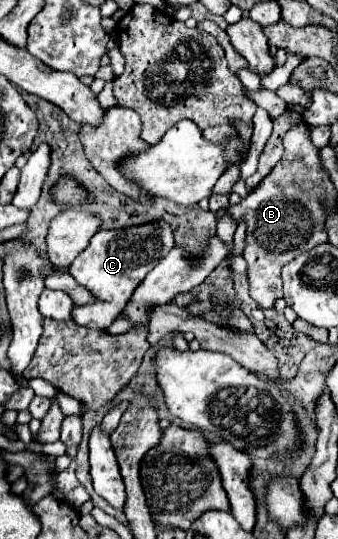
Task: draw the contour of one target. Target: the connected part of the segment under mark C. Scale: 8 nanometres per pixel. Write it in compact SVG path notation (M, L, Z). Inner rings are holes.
M163 220L125 230L99 230L91 238L89 246L69 266L69 274L77 280L77 284L87 288L95 300L84 306L75 305L72 320L80 326L107 329L123 312L137 284L173 250L173 246L171 226Z

